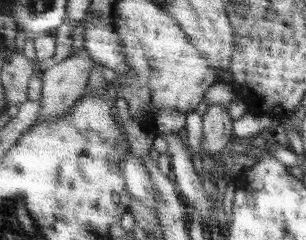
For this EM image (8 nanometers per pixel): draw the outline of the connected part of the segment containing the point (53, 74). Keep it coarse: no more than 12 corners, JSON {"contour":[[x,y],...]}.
{"contour":[[83,49],[41,72],[35,122],[73,110],[96,65]]}

